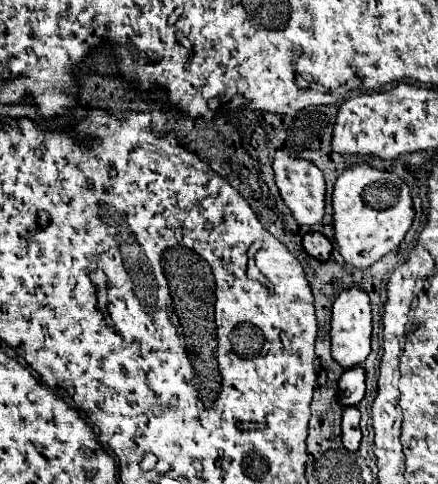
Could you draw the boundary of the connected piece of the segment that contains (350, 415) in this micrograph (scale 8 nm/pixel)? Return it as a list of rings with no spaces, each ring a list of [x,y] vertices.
[[[348,406],[344,408],[344,416],[342,416],[342,444],[354,452],[360,446],[360,410],[356,406]]]

